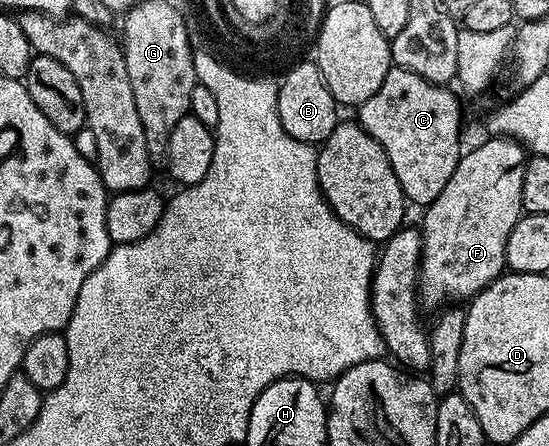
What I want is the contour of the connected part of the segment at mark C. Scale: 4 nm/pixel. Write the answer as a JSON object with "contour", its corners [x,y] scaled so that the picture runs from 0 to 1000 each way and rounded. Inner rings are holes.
{"contour":[[[712,150],[705,159],[705,177],[698,177],[698,188],[690,193],[690,204],[683,204],[683,213],[676,213],[676,222],[668,222],[654,240],[658,287],[674,298],[698,330],[719,392],[732,410],[796,406],[794,413],[805,417],[814,410],[814,401],[821,401],[832,372],[832,357],[843,341],[840,235],[821,202],[823,197],[794,191],[756,168],[756,159]]]}

